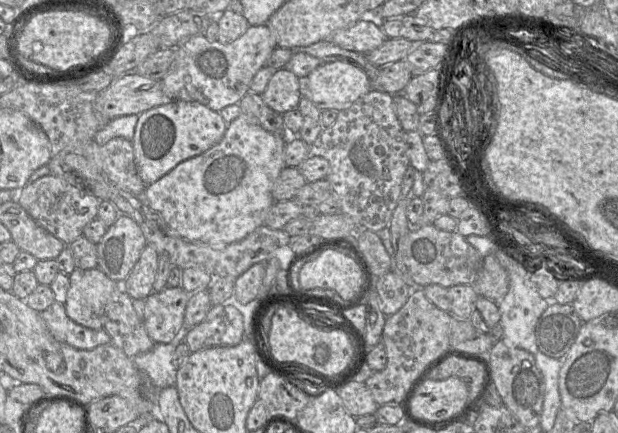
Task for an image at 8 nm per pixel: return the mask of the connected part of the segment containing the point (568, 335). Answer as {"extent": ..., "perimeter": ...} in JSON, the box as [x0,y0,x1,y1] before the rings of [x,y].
{"extent":[535,297,584,361],"perimeter":[[[554,297],[546,300],[550,302],[550,306],[535,326],[537,346],[543,354],[562,361],[584,322],[572,304],[559,304]]]}

